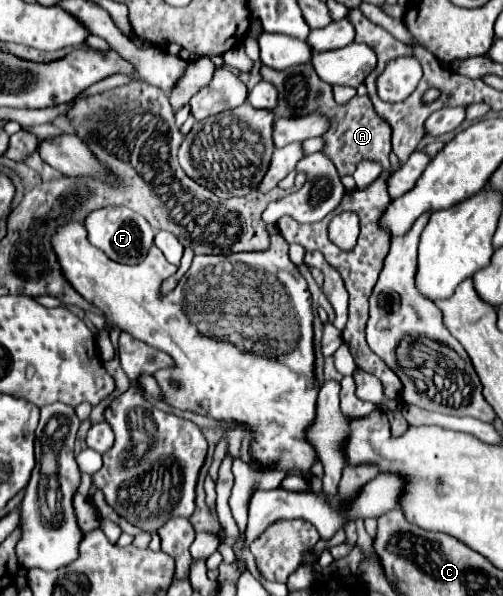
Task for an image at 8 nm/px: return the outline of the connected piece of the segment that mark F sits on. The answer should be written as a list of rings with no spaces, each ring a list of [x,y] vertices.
[[[104,207],[100,211],[94,211],[86,219],[86,229],[88,229],[88,239],[94,247],[104,251],[112,261],[124,265],[140,263],[148,255],[150,247],[154,245],[154,235],[156,235],[142,215],[126,207]]]

